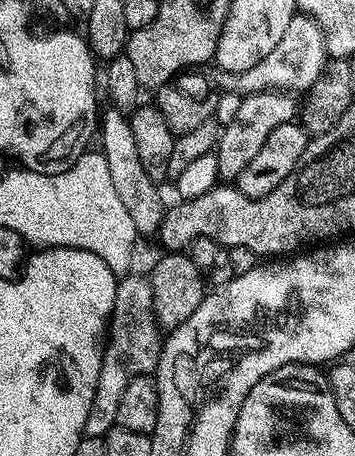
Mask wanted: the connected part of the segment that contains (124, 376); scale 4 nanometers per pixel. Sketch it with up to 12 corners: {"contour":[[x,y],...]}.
{"contour":[[144,274],[118,278],[86,436],[116,426],[120,398],[163,346]]}

